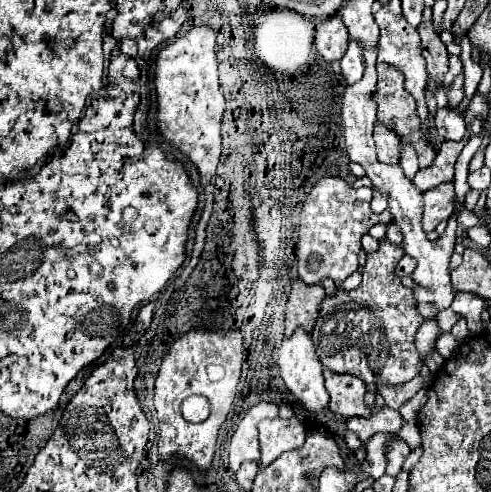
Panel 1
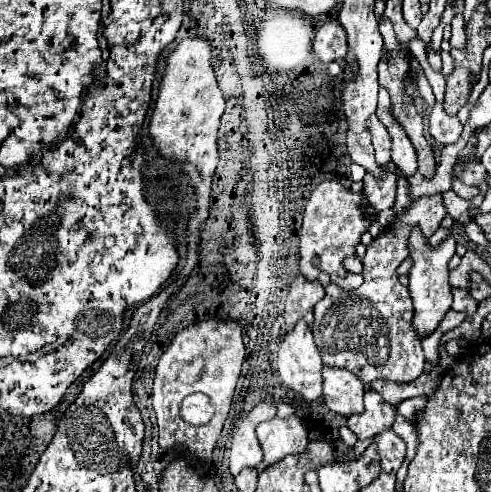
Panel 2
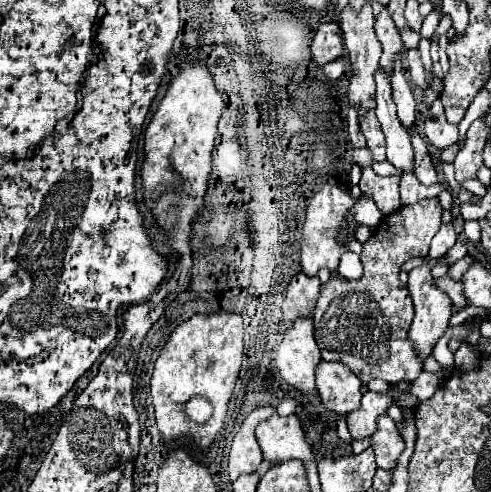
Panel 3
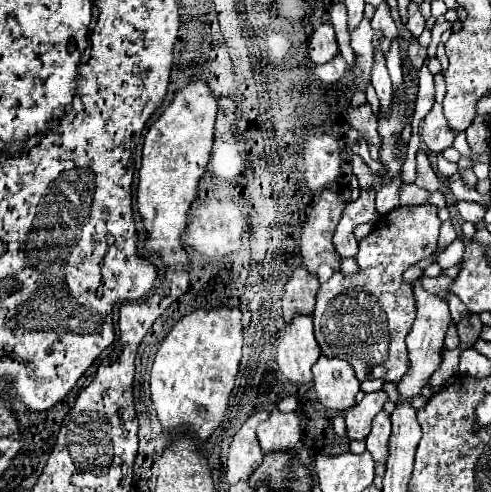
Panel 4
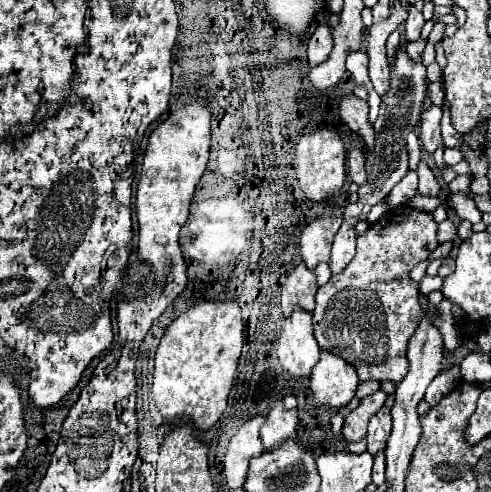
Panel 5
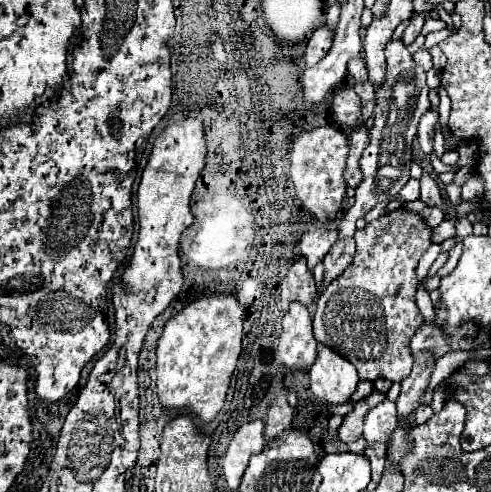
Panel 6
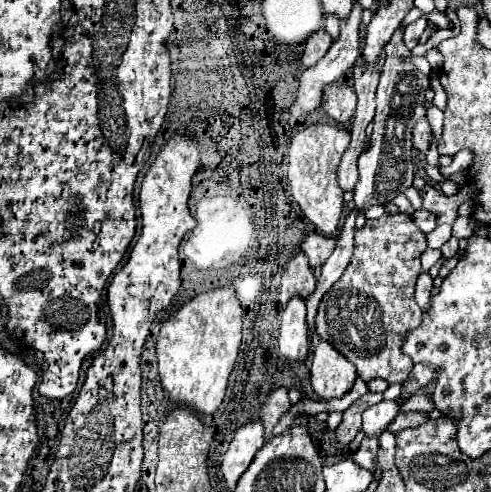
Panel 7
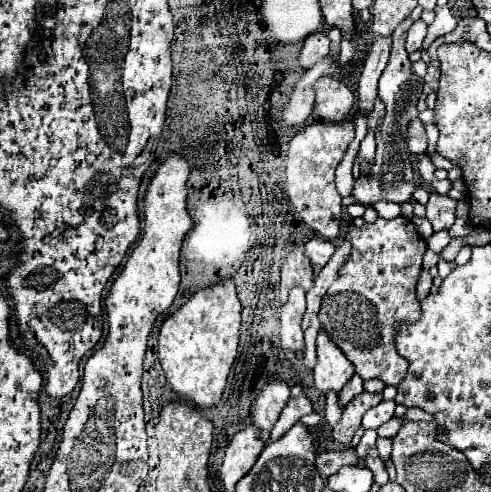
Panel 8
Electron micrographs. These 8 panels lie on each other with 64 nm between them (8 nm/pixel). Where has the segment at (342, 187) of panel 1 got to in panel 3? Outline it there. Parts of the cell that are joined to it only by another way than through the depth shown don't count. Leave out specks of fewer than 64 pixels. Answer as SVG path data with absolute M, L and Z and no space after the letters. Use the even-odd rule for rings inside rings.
M326 182L314 196L310 198L310 204L306 208L306 220L302 226L302 240L300 240L300 250L302 250L302 270L306 276L316 276L320 268L328 268L334 272L338 268L340 256L348 252L344 238L350 238L356 234L356 222L348 222L346 216L356 204L356 198L352 198L344 188L338 184ZM348 222L348 224L346 224ZM316 238L316 240L314 240Z

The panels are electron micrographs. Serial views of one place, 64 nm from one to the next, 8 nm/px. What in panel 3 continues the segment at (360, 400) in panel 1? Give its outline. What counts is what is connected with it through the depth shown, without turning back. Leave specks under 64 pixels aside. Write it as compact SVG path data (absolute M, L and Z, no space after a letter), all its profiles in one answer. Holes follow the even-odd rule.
M320 362L316 370L316 384L322 404L336 414L350 414L360 408L362 382L348 366L340 362Z

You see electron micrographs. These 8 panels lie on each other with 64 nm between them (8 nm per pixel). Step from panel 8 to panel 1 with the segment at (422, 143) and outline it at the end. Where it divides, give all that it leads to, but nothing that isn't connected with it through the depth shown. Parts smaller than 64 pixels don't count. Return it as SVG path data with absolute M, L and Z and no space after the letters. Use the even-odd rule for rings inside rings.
M438 110L436 112L436 130L440 138L446 140L464 140L468 126L464 116L458 110Z

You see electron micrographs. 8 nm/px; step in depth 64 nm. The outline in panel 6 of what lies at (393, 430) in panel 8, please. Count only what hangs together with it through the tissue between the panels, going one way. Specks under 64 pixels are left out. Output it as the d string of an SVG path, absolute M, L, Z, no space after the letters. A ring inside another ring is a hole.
M420 405L416 409L416 412L414 412L413 417L405 418L404 420L401 420L399 422L402 422L404 426L416 427L426 422L432 416L432 414L433 414L433 411L430 408L430 406Z

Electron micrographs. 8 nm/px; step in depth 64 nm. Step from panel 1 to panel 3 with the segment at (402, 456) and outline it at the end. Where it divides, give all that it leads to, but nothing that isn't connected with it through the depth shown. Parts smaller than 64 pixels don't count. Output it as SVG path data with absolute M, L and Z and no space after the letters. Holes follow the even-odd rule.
M382 416L378 420L378 430L372 436L372 448L376 452L378 468L392 472L392 468L398 464L400 450L404 450L404 440L400 440L400 432L390 416Z

